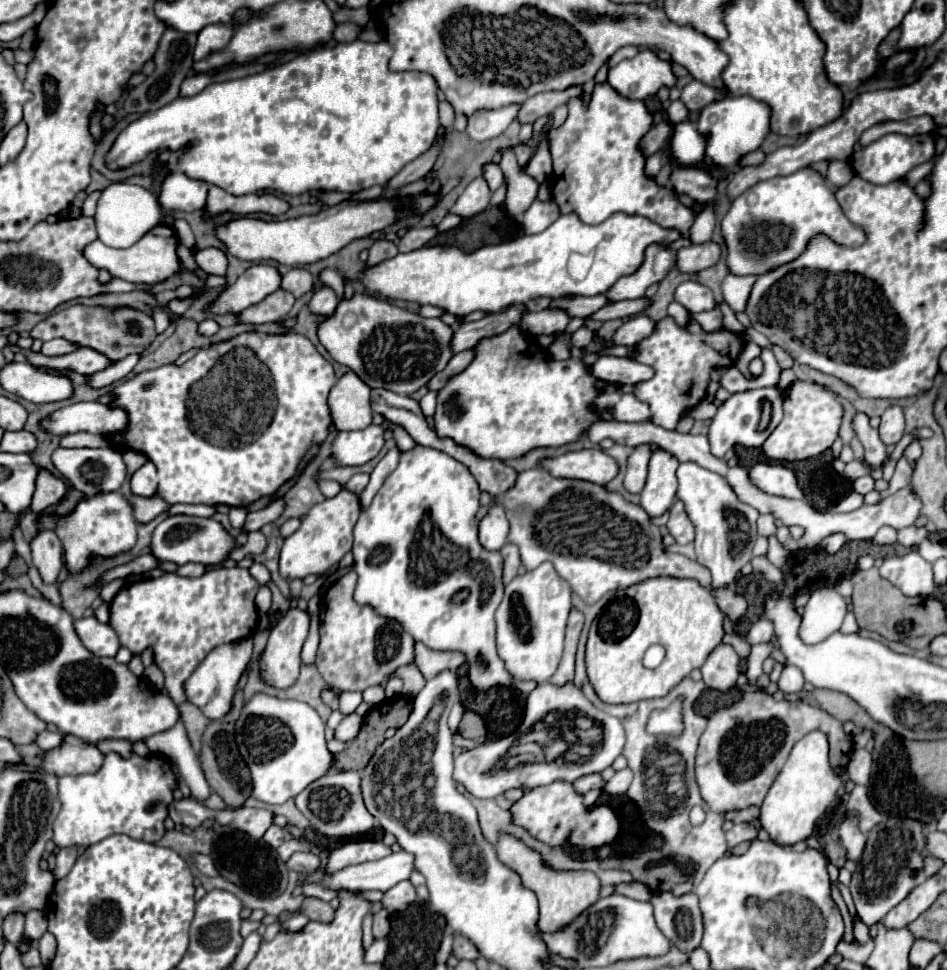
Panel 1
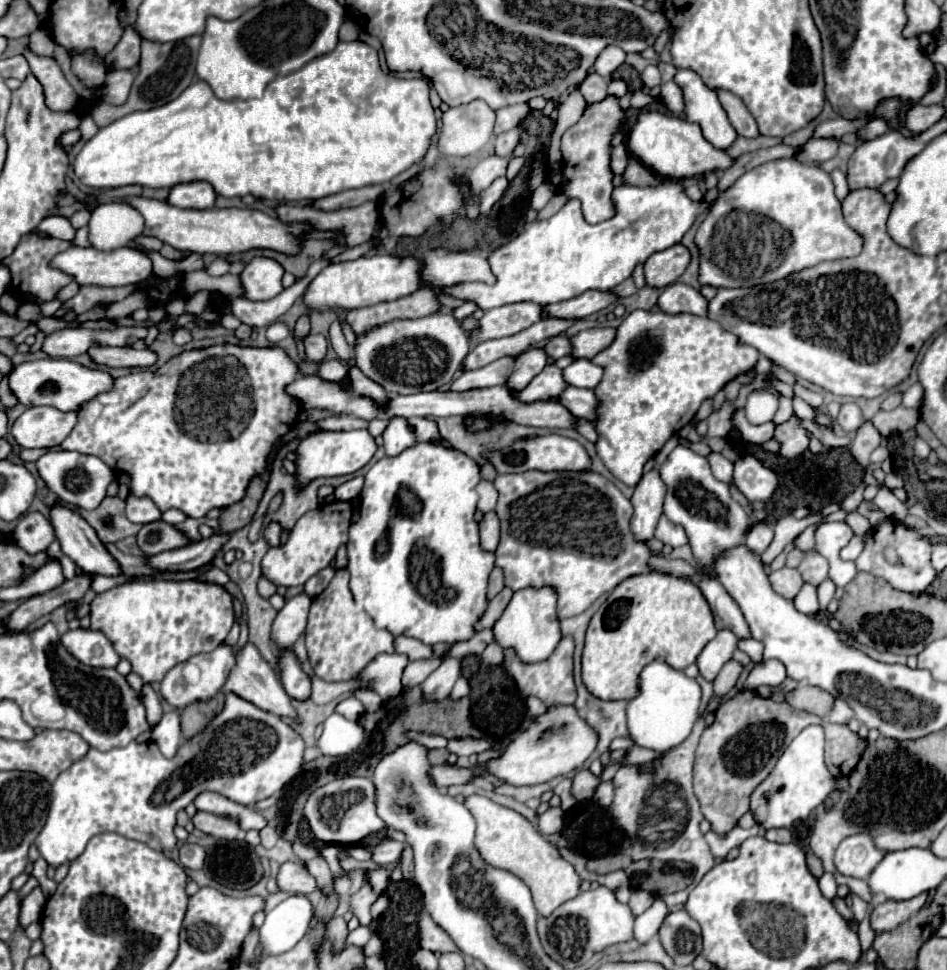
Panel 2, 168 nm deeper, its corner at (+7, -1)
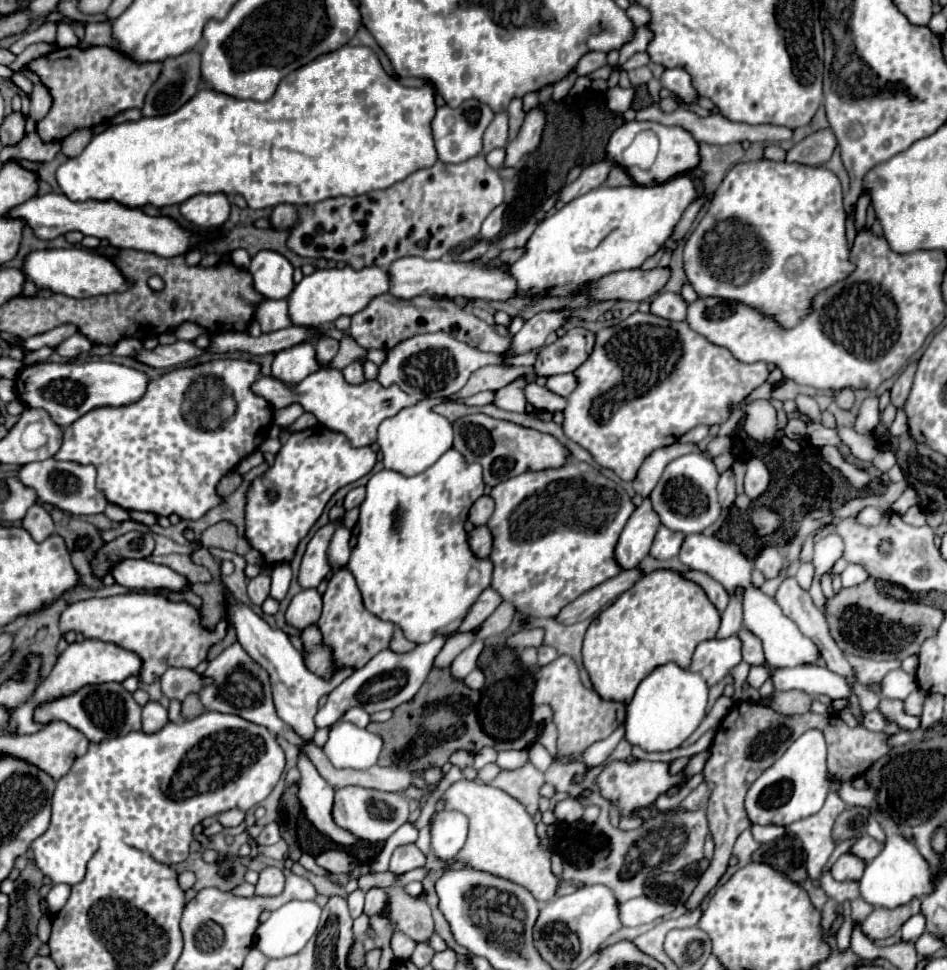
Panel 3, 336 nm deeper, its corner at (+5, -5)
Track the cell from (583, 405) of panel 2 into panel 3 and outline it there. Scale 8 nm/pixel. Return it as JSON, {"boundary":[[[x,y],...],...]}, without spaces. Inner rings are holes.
{"boundary":[[[529,382],[523,390],[525,394],[525,400],[533,406],[533,408],[539,408],[539,410],[563,410],[565,408],[565,398],[549,392],[545,386],[539,386],[537,382]]]}

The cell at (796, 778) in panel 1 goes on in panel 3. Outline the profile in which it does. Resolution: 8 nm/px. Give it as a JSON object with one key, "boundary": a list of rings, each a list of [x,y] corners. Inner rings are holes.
{"boundary":[[[809,730],[799,736],[787,752],[775,760],[749,788],[745,798],[745,810],[753,824],[777,824],[789,826],[801,818],[807,818],[821,810],[829,792],[827,774],[827,745],[819,730]]]}

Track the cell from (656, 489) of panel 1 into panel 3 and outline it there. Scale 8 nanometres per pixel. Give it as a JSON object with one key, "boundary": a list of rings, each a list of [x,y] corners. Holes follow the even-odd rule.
{"boundary":[[[645,498],[643,504],[627,520],[615,546],[615,562],[621,570],[635,568],[649,554],[653,536],[659,526],[661,522],[651,506],[651,500]]]}

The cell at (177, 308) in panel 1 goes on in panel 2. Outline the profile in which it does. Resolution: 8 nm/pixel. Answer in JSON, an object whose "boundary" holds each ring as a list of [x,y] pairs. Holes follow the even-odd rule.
{"boundary":[[[119,327],[115,330],[57,330],[49,334],[41,346],[41,350],[51,358],[73,358],[85,354],[91,346],[127,346],[127,338],[134,336],[146,338],[148,330],[145,327]]]}

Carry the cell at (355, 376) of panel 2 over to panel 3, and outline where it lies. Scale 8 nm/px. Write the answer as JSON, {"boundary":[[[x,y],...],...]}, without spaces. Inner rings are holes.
{"boundary":[[[351,362],[349,366],[343,368],[343,376],[349,384],[361,384],[365,382],[365,376],[363,376],[363,366],[361,362]]]}

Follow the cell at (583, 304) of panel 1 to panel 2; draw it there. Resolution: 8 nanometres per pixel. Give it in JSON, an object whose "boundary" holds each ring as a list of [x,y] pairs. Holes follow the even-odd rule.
{"boundary":[[[517,302],[499,308],[491,308],[477,320],[471,332],[467,332],[469,344],[479,344],[493,338],[503,338],[517,334],[531,324],[541,320],[541,304],[535,302]]]}

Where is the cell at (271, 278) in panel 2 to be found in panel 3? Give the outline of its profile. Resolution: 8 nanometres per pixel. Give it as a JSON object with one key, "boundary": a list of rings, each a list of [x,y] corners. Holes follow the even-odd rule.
{"boundary":[[[261,250],[251,258],[249,272],[253,276],[253,286],[265,298],[287,298],[295,286],[291,262],[273,250]]]}

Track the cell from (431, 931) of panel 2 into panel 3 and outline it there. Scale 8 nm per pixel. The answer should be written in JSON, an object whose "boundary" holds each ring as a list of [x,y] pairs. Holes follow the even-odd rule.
{"boundary":[[[401,886],[389,888],[385,894],[389,904],[389,920],[395,930],[401,930],[415,942],[425,942],[435,932],[431,910],[425,900],[411,898]]]}

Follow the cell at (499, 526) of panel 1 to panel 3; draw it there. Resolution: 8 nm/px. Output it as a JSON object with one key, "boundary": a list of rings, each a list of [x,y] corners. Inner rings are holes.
{"boundary":[[[477,526],[469,532],[469,538],[467,538],[471,550],[475,550],[475,556],[477,558],[487,558],[489,552],[491,552],[491,544],[493,544],[493,538],[491,538],[491,532],[487,526]]]}

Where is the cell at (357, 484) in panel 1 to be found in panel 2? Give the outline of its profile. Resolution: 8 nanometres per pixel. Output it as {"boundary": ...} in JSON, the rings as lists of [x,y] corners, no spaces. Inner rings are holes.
{"boundary":[[[357,476],[357,478],[353,478],[353,480],[347,480],[347,482],[341,484],[339,488],[335,488],[335,498],[337,498],[337,500],[347,500],[347,502],[351,502],[351,500],[355,500],[355,498],[359,496],[361,488],[363,488],[363,476]]]}

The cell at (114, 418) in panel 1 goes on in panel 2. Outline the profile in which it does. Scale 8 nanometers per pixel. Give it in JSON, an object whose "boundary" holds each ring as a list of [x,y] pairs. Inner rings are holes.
{"boundary":[[[35,406],[15,420],[13,436],[23,448],[45,448],[61,444],[75,424],[77,412],[65,414],[57,408]]]}

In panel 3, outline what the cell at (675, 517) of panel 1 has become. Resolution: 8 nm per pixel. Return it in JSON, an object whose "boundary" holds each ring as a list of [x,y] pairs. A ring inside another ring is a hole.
{"boundary":[[[659,526],[653,546],[651,546],[651,556],[657,560],[667,560],[667,558],[677,556],[683,544],[683,538],[685,536],[681,532],[673,532],[667,526]]]}

